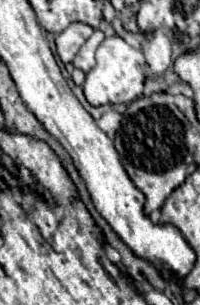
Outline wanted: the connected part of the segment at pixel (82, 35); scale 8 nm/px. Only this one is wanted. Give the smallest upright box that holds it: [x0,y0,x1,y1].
[56,22,92,64]

